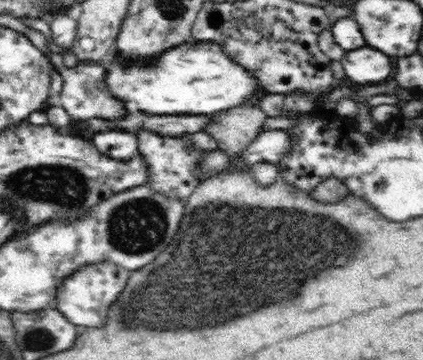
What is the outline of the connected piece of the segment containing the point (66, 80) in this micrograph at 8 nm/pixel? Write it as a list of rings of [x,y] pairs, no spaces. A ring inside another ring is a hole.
[[[79,61],[75,67],[68,68],[63,62],[58,62],[57,69],[63,78],[63,89],[59,97],[71,120],[90,120],[90,118],[118,120],[128,114],[126,104],[110,94],[106,86],[107,70],[101,64]],[[110,114],[120,114],[120,116],[110,116]]]

